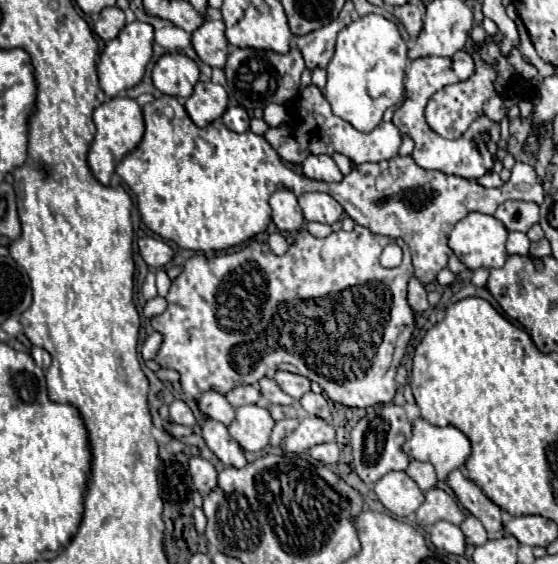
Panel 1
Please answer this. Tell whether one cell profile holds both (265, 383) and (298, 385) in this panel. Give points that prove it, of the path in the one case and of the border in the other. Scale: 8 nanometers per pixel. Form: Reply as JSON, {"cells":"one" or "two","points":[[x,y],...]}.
{"cells":"two","points":[[273,378],[278,383],[278,386],[280,386],[280,388],[282,388],[282,390],[286,392],[286,394],[289,394],[297,403]]}

